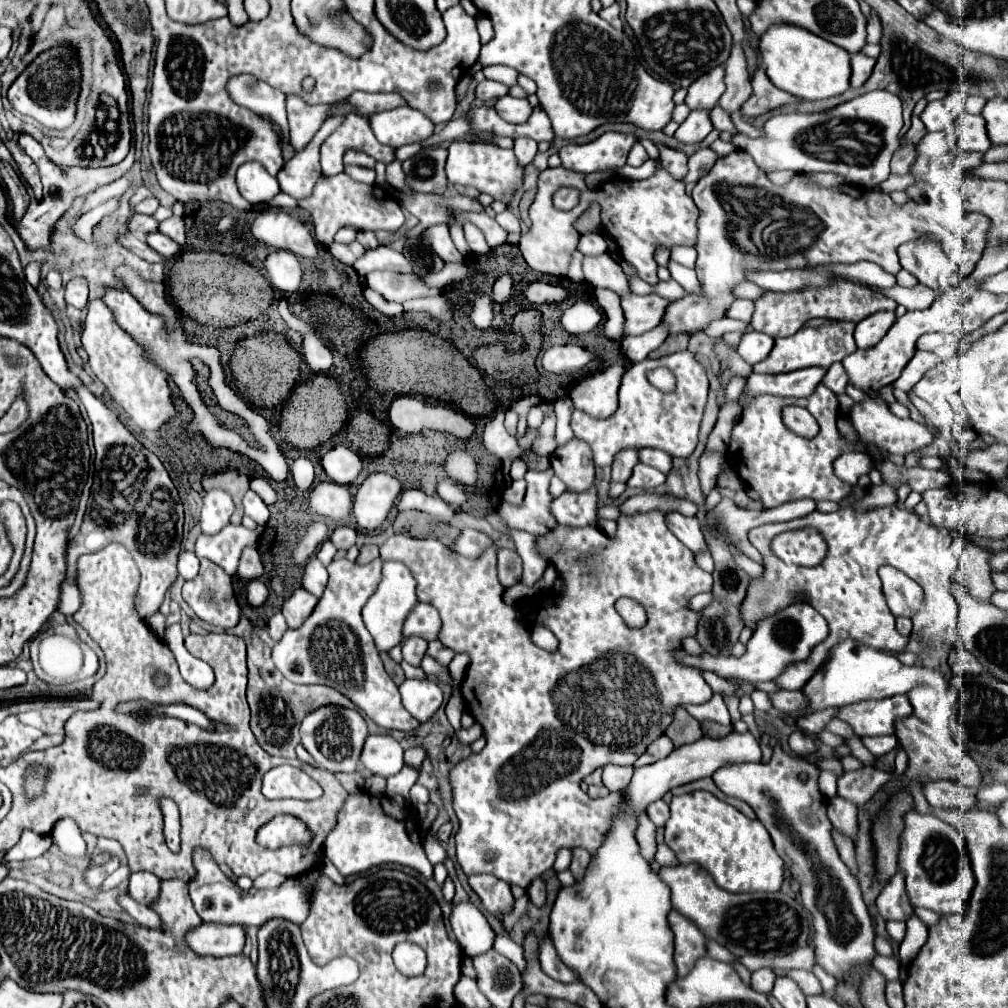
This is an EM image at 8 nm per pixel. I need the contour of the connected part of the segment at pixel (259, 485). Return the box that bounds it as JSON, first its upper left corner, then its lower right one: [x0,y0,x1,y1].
[250,477,278,505]

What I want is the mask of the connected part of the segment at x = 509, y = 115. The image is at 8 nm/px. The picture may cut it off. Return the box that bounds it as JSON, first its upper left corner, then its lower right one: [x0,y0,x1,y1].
[494,95,532,123]

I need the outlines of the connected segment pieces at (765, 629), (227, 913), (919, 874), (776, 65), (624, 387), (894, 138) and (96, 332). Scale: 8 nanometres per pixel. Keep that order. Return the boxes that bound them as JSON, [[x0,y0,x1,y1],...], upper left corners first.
[[676,603,828,681],[191,849,316,927],[898,811,974,915],[760,23,850,101],[572,350,708,467],[732,91,902,189],[82,297,176,431]]

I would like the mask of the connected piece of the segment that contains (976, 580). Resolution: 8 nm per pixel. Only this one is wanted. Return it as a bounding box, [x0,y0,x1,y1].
[954,539,996,601]

